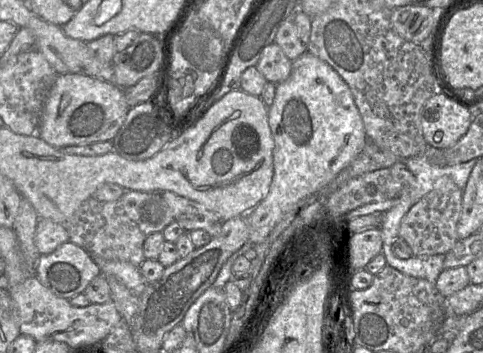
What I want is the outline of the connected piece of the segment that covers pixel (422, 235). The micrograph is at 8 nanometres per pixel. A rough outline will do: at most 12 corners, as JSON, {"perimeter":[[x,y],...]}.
{"perimeter":[[448,176],[415,203],[399,237],[413,256],[459,240],[463,190]]}

